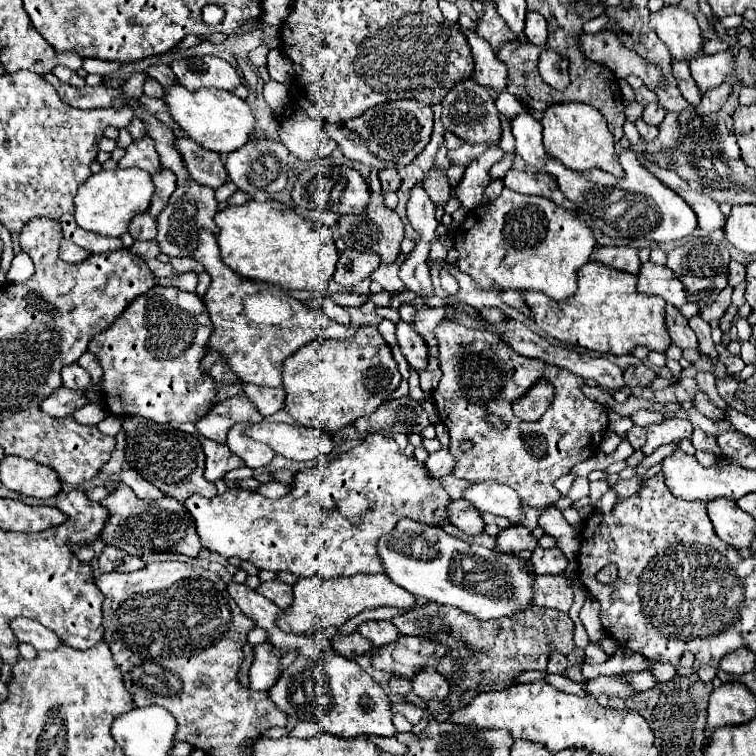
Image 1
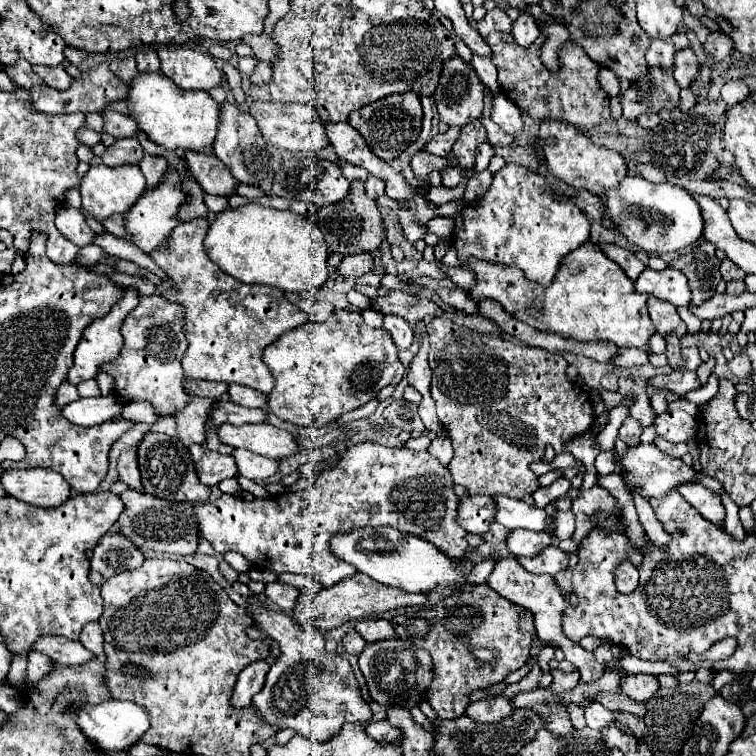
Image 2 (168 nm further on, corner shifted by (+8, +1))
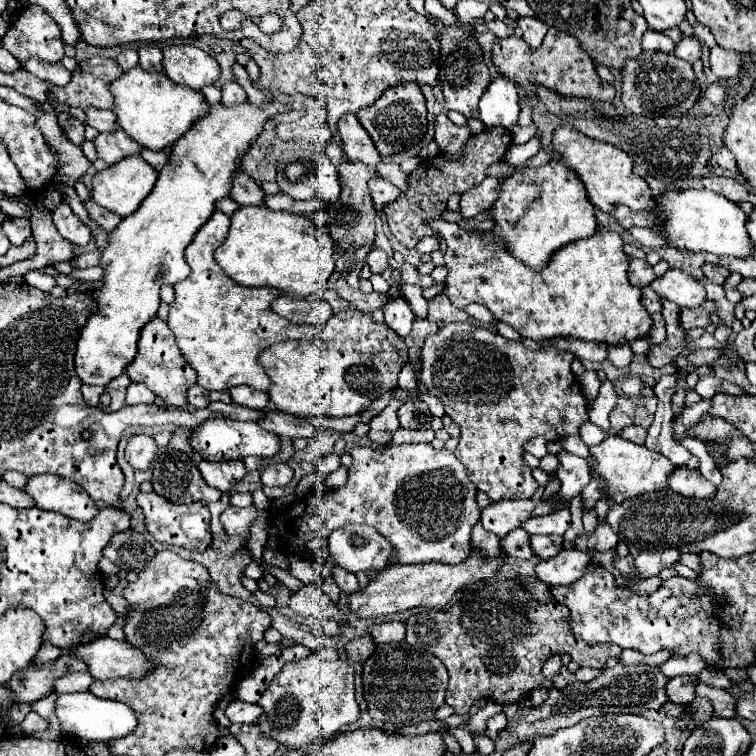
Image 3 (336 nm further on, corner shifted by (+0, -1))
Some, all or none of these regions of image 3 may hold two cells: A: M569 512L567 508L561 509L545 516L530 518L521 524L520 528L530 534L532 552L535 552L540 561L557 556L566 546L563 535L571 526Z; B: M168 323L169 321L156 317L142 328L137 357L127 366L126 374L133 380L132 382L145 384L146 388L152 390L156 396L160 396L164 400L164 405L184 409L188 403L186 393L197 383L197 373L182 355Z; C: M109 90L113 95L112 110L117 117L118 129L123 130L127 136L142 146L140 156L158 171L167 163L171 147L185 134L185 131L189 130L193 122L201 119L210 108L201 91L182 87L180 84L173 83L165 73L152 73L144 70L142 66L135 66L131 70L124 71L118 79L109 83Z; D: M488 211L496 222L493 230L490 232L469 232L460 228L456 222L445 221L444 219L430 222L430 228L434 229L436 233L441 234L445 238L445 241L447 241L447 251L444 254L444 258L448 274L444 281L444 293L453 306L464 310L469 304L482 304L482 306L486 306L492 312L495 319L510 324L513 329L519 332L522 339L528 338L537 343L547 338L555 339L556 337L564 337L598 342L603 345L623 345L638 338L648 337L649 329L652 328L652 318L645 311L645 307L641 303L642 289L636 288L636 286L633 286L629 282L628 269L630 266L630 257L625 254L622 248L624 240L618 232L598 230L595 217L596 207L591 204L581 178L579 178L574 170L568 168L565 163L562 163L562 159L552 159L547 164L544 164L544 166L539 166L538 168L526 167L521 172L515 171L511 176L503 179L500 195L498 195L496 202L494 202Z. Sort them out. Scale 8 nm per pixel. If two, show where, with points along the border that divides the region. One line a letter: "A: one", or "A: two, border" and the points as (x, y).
A: two, border (530, 535), (558, 534), (562, 537)
B: one
C: two, border (170, 148), (158, 150), (142, 149)
D: two, border (597, 228), (587, 237), (561, 245), (540, 270), (516, 259), (500, 240), (489, 234)

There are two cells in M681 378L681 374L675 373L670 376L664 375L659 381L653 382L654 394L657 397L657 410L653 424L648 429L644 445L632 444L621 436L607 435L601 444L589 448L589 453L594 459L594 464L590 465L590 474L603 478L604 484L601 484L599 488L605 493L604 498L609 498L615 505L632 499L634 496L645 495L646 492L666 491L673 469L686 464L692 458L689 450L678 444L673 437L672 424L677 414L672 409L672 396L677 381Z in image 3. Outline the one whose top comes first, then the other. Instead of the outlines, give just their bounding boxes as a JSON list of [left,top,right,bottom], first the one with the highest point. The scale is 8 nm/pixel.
[[644,373,692,467],[589,435,675,505]]

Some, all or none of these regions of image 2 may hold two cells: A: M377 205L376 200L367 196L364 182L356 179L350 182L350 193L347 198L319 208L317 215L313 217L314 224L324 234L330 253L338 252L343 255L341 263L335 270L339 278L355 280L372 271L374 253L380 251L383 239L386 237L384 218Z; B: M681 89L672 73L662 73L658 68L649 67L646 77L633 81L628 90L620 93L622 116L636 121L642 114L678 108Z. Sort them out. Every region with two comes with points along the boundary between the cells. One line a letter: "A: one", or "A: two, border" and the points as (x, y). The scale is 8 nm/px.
A: two, border (373, 255), (370, 252), (363, 251), (347, 254), (343, 257)
B: one

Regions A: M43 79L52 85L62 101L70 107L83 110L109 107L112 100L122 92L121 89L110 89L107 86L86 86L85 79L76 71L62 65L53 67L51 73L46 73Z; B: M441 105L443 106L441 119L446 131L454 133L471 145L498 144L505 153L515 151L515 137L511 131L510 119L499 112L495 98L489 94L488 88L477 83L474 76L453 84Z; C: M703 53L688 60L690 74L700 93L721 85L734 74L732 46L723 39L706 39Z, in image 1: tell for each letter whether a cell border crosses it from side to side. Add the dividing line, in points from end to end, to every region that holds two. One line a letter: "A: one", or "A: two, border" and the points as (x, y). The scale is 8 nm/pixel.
A: two, border (51, 73), (62, 82), (71, 86), (79, 88), (85, 86)
B: two, border (499, 112), (498, 119), (501, 126), (501, 136), (497, 143)
C: two, border (731, 49), (717, 51), (713, 54), (704, 54)

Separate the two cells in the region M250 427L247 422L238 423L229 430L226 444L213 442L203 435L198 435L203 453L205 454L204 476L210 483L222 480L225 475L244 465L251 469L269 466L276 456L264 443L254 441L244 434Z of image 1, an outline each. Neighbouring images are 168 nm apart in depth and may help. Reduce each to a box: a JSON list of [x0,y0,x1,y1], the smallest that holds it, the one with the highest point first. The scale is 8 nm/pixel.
[[227,422,276,470],[198,434,244,484]]

